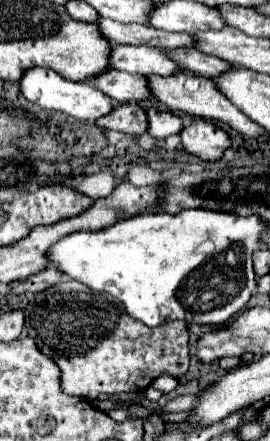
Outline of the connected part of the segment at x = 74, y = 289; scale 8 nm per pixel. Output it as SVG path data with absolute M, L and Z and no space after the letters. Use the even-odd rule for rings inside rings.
M67 280L35 294L33 302L25 308L25 328L27 334L37 342L37 348L49 356L61 370L61 388L65 394L99 398L101 394L113 396L121 392L143 392L161 374L181 378L189 368L189 332L183 320L171 320L161 324L159 330L145 326L143 322L131 318L125 306L119 304L107 292L93 292L77 280Z

